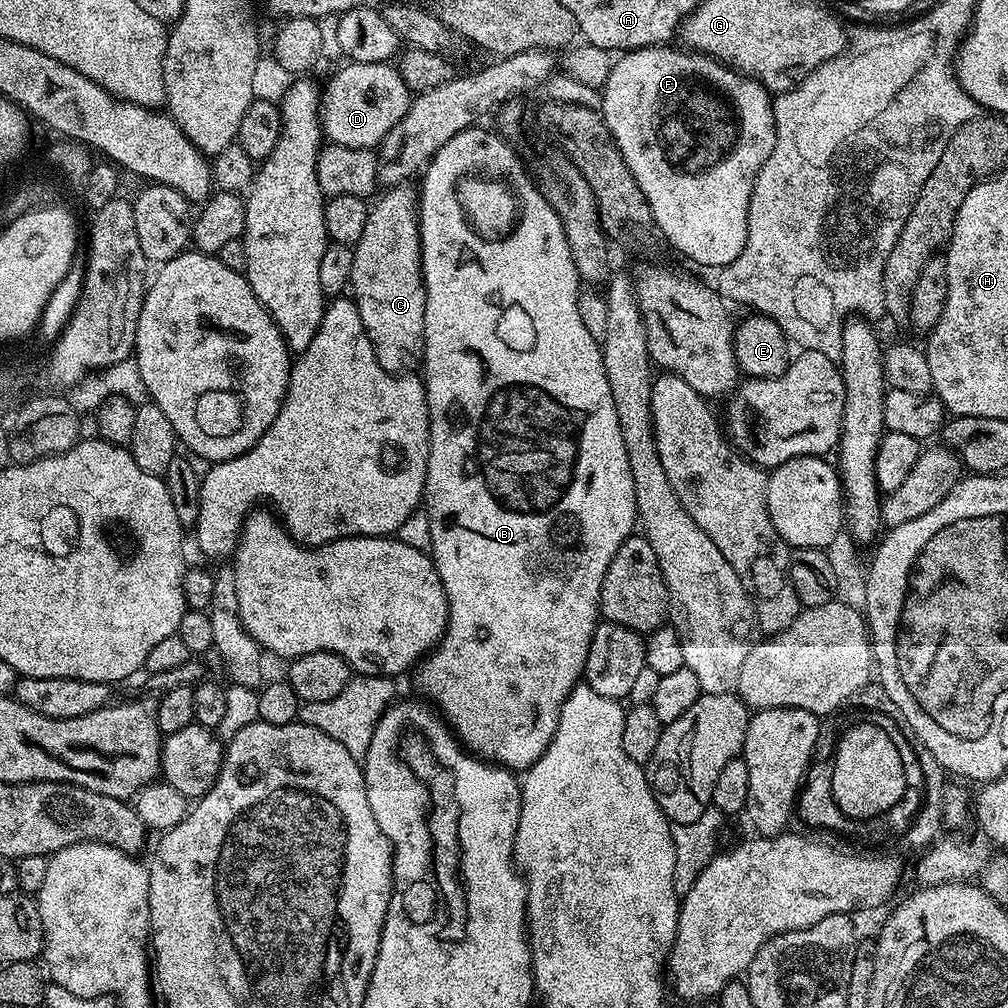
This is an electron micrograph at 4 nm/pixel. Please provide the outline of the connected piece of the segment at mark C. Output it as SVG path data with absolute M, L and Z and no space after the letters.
M409 182L407 184L399 184L394 188L389 188L381 195L379 199L371 205L368 217L366 218L365 229L362 230L362 235L358 238L358 242L352 246L352 253L354 254L353 269L351 271L350 290L352 291L352 299L356 303L356 308L359 310L359 318L362 319L364 332L367 334L369 342L373 350L375 350L375 357L378 358L379 365L387 372L393 374L401 373L415 357L419 357L422 350L425 328L425 286L424 276L421 273L421 238L420 238L420 214L418 211L418 188L415 183Z

